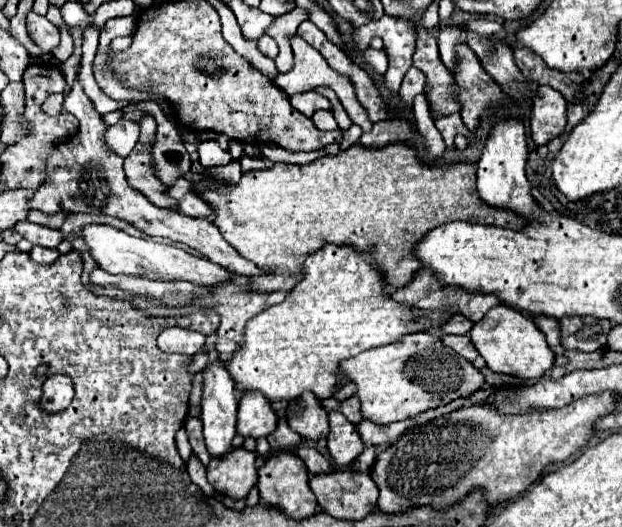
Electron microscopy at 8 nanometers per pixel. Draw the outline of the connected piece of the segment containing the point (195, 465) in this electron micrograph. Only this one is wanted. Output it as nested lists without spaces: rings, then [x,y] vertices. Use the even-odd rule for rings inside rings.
[[[191,454],[189,462],[187,462],[187,472],[189,472],[191,480],[193,480],[207,496],[213,496],[213,494],[215,494],[213,486],[211,486],[211,484],[207,482],[207,478],[205,478],[205,466],[201,464],[201,460],[199,460],[195,454]]]

